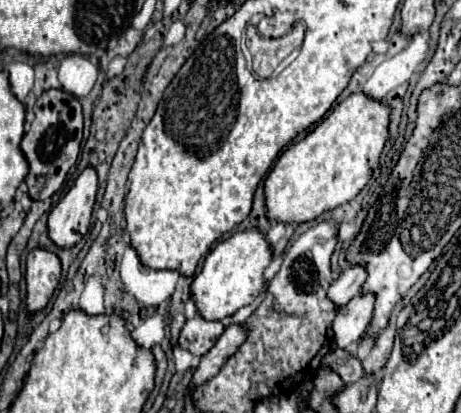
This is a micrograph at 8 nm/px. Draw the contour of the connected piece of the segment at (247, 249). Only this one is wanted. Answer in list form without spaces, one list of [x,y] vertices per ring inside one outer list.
[[[252,228],[236,232],[230,238],[218,242],[204,260],[202,272],[192,282],[192,298],[196,300],[198,312],[206,320],[222,320],[232,316],[242,306],[248,306],[264,290],[264,270],[272,262],[272,246],[266,236]]]

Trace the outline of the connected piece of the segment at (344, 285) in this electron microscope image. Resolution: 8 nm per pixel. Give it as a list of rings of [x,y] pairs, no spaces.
[[[364,264],[348,266],[348,270],[344,270],[340,274],[340,278],[330,286],[328,298],[332,298],[332,302],[336,306],[344,306],[346,302],[350,302],[350,298],[360,294],[366,276],[368,276],[368,272],[366,272]]]

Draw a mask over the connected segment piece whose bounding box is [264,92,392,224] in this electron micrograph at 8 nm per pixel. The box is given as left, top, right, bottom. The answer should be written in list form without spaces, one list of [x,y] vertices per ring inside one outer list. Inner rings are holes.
[[[354,92],[342,100],[330,116],[304,140],[292,144],[274,164],[264,182],[268,218],[302,224],[356,198],[372,178],[388,142],[390,112],[392,108],[386,102],[374,100],[364,92]]]

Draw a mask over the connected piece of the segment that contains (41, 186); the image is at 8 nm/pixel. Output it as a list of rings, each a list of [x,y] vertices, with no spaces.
[[[46,90],[34,104],[34,122],[22,138],[22,152],[30,164],[26,184],[30,198],[44,200],[62,188],[68,170],[76,164],[82,142],[82,106],[64,90]]]

